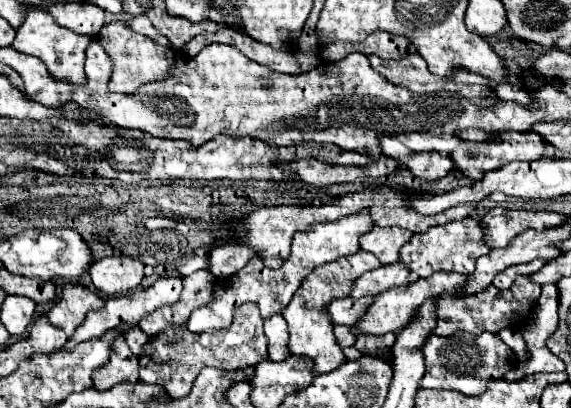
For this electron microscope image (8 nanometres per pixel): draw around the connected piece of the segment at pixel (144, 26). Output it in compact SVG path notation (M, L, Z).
M141 16L131 18L131 20L127 20L127 26L133 28L135 32L139 32L139 34L145 34L145 36L153 38L155 42L161 42L163 44L163 36L153 28L153 24L149 22L149 18L141 18Z

